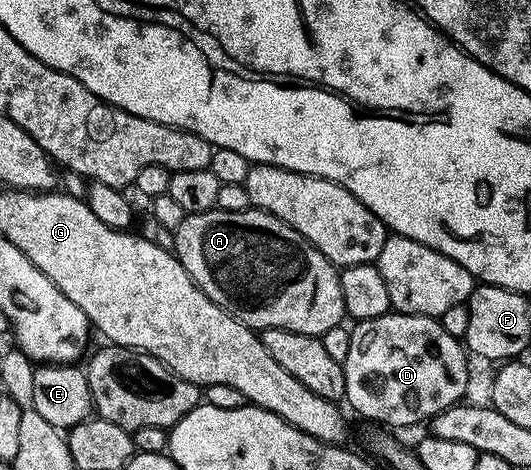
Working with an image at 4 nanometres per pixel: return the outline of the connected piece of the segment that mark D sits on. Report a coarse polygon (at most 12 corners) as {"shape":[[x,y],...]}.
{"shape":[[391,311],[350,329],[345,404],[379,426],[459,404],[467,350]]}

